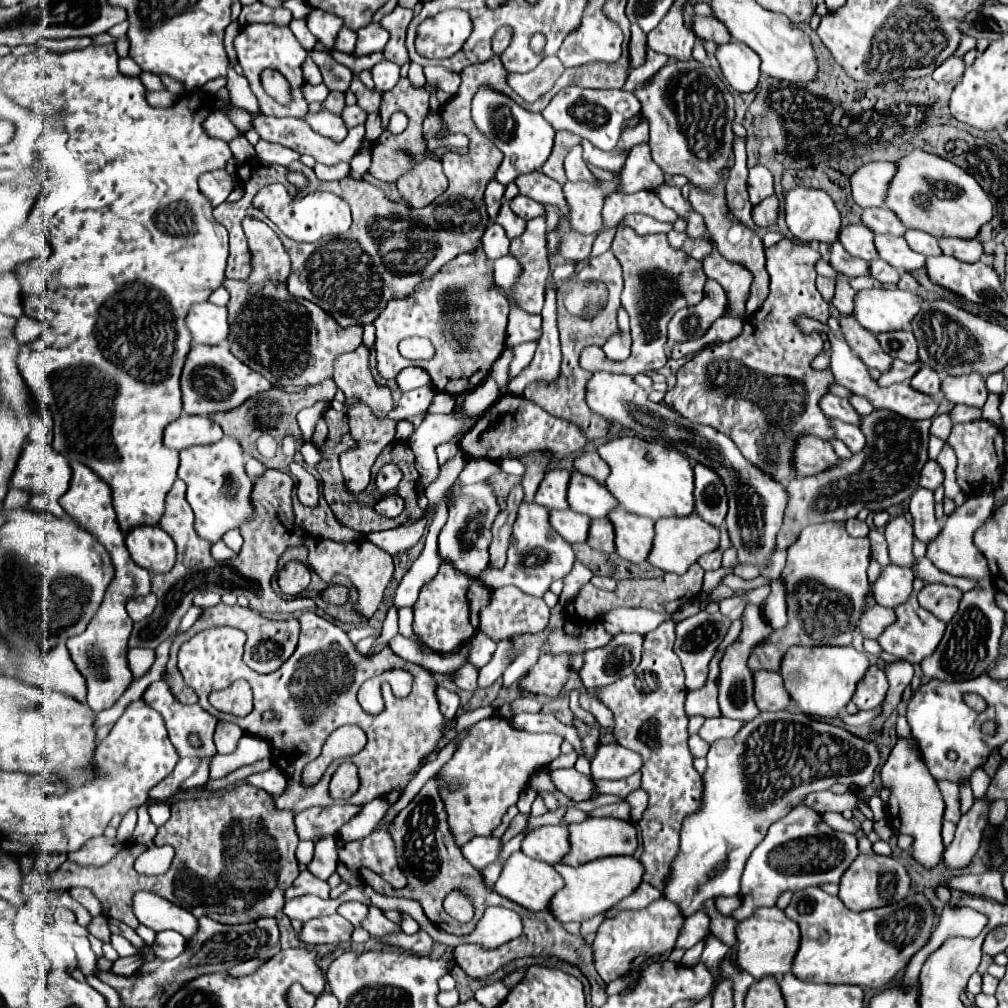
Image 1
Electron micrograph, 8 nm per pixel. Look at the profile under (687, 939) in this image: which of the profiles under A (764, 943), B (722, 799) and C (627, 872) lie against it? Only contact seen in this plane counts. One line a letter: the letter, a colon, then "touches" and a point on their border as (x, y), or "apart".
A: apart
B: touches (695, 912)
C: apart

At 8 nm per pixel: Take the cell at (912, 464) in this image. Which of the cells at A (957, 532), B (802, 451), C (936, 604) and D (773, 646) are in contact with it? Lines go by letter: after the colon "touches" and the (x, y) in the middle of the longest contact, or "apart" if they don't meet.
A: apart
B: touches (819, 472)
C: apart
D: touches (813, 524)

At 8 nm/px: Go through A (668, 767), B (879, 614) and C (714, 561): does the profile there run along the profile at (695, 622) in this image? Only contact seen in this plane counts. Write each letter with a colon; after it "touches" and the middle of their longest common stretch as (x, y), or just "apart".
A: touches (678, 659)
B: apart
C: apart

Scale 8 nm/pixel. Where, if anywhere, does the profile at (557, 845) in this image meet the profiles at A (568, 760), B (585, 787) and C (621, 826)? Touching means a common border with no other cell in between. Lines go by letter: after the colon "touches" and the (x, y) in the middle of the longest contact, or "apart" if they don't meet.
A: apart
B: apart
C: touches (568, 843)

